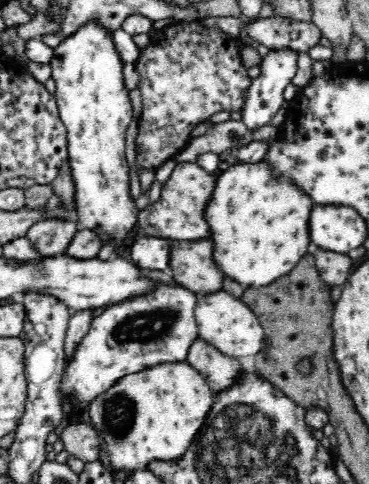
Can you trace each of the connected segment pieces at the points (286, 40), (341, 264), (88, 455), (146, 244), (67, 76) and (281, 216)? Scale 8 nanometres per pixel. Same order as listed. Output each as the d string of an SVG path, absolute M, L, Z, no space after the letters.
M268 17L244 22L240 34L250 36L252 40L270 51L288 50L296 54L308 53L319 44L321 30L312 22L304 23L286 17Z
M313 252L316 258L316 270L318 278L327 287L342 286L350 278L352 272L352 261L346 254L334 252Z
M84 419L77 424L67 425L59 438L64 449L85 464L99 461L101 442L94 428Z
M150 234L139 238L131 252L132 263L148 270L167 268L169 263L169 242Z
M96 23L85 24L53 48L49 62L55 81L59 115L67 134L69 167L74 182L74 215L82 228L98 237L101 248L112 246L112 259L122 250L126 238L141 223L141 214L130 190L130 166L126 159L126 130L132 107L125 87L112 35Z
M264 162L228 167L218 177L206 206L204 220L210 228L212 260L224 276L252 288L272 284L288 275L306 255L310 244L308 216L312 204L292 184L279 184Z

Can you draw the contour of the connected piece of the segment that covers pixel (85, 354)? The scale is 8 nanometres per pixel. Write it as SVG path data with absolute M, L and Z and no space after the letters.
M161 284L152 294L113 307L93 318L90 331L77 348L73 361L65 368L61 391L78 404L78 412L114 380L126 374L156 366L187 362L196 338L200 338L195 308L197 295L184 287Z

